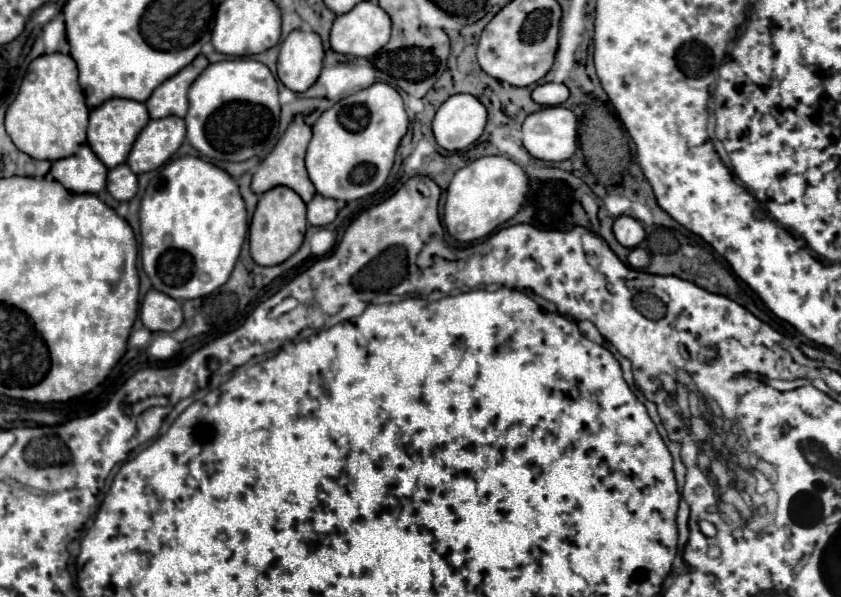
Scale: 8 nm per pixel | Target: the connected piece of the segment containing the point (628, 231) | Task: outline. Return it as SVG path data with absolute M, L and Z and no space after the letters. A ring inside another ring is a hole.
M619 216L613 224L613 234L619 240L619 244L627 248L635 248L645 238L643 226L631 216Z

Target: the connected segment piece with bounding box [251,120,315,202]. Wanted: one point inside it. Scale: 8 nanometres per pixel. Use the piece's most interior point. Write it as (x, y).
(285, 166)

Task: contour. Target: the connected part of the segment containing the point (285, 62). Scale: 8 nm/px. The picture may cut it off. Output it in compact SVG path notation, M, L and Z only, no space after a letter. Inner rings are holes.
M293 30L279 50L277 76L293 92L305 92L321 72L323 44L319 34Z

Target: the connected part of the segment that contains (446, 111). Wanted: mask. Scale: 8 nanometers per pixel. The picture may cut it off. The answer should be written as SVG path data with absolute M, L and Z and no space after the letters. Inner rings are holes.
M471 94L447 98L433 118L433 134L441 148L449 152L465 150L483 134L487 108Z

